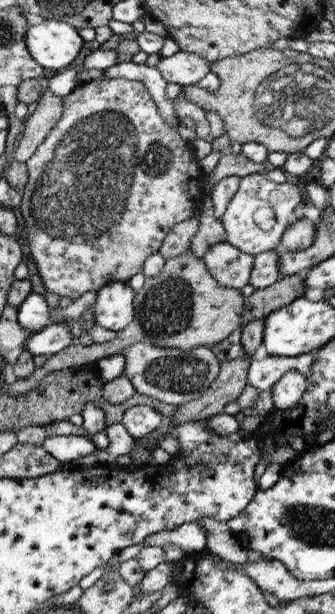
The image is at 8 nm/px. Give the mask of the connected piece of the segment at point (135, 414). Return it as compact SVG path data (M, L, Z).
M136 405L125 410L122 423L127 432L135 438L145 438L165 422L165 416L153 407Z

